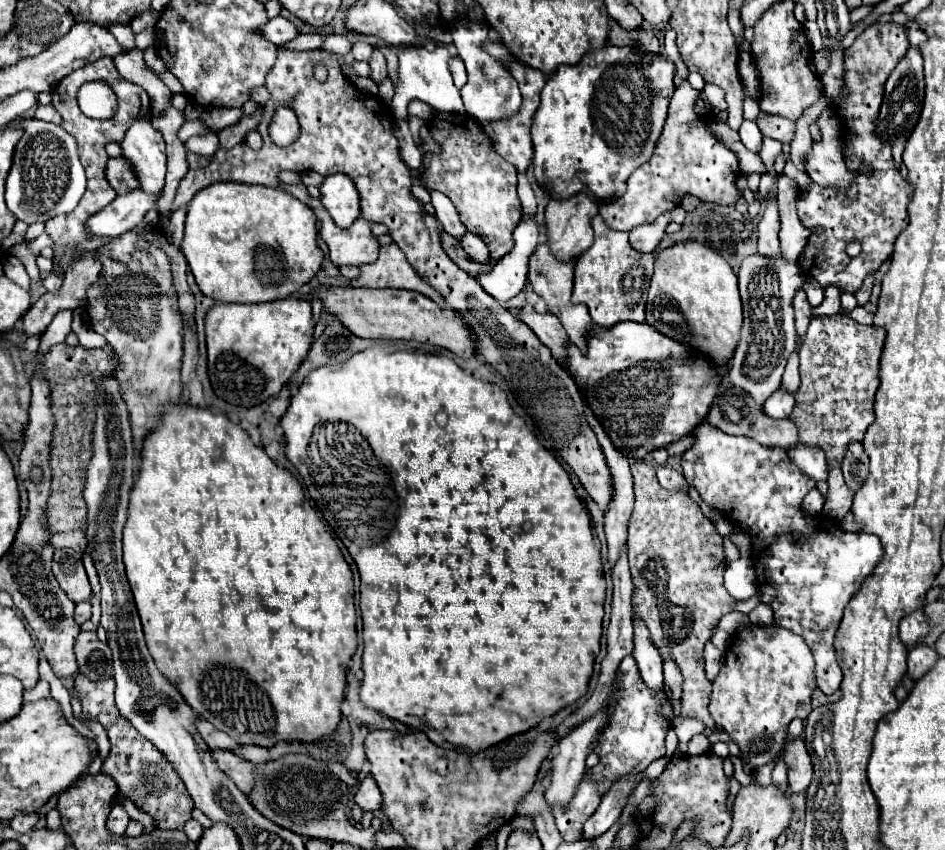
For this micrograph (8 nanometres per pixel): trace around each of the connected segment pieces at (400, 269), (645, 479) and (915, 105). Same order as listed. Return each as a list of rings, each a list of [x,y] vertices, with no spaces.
[[[393,243],[389,247],[381,247],[379,259],[371,265],[359,265],[359,277],[351,281],[351,287],[393,287],[393,289],[411,289],[431,297],[439,307],[447,307],[443,297],[427,285],[407,263],[403,251]]]
[[[633,461],[631,473],[635,481],[635,509],[629,519],[627,555],[635,585],[633,611],[649,629],[659,655],[673,659],[681,669],[683,693],[679,715],[713,725],[707,711],[713,683],[705,675],[703,647],[717,619],[731,613],[737,605],[723,587],[723,541],[687,491],[663,489],[657,483],[653,465]]]
[[[909,47],[907,55],[899,61],[899,65],[893,69],[893,73],[889,75],[887,83],[885,83],[885,97],[881,103],[881,111],[877,117],[877,127],[875,127],[875,135],[887,143],[893,145],[899,139],[909,139],[909,135],[913,133],[919,115],[921,115],[921,107],[923,107],[923,93],[925,93],[925,81],[923,81],[923,59],[921,59],[921,51],[915,47]]]

